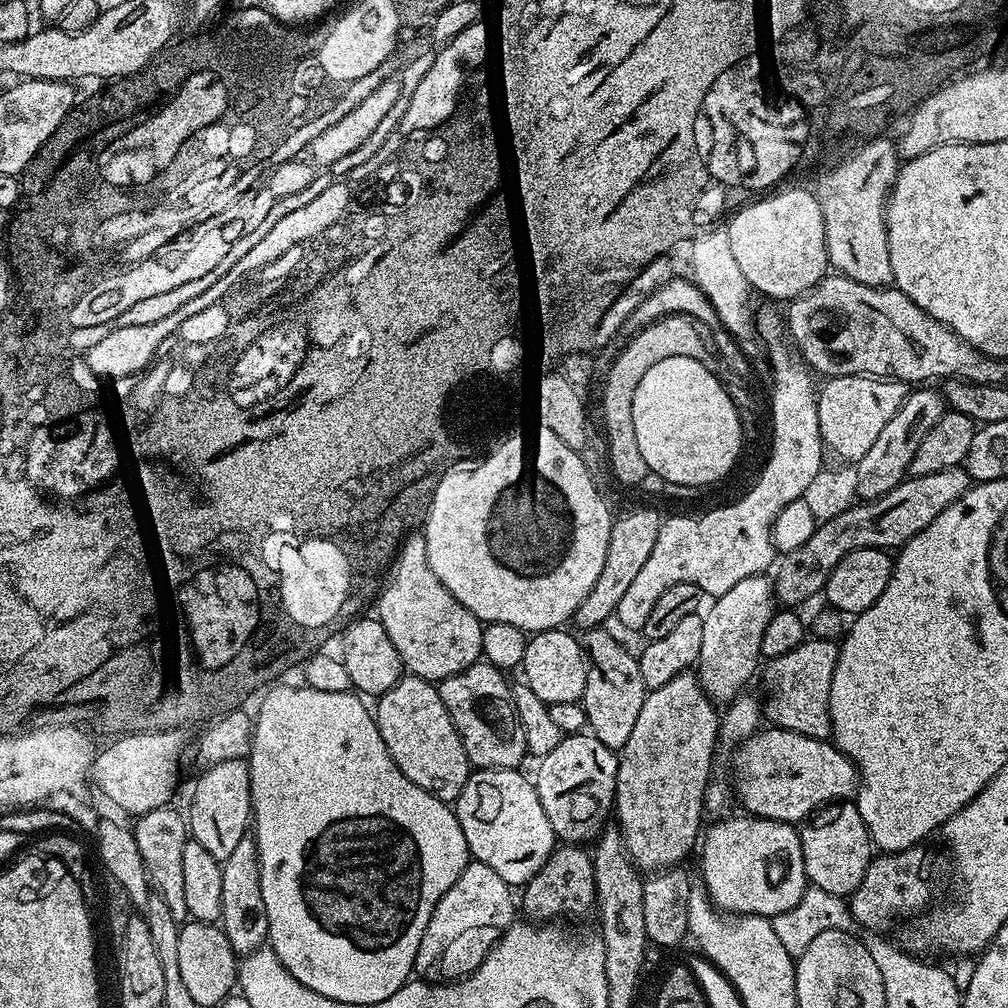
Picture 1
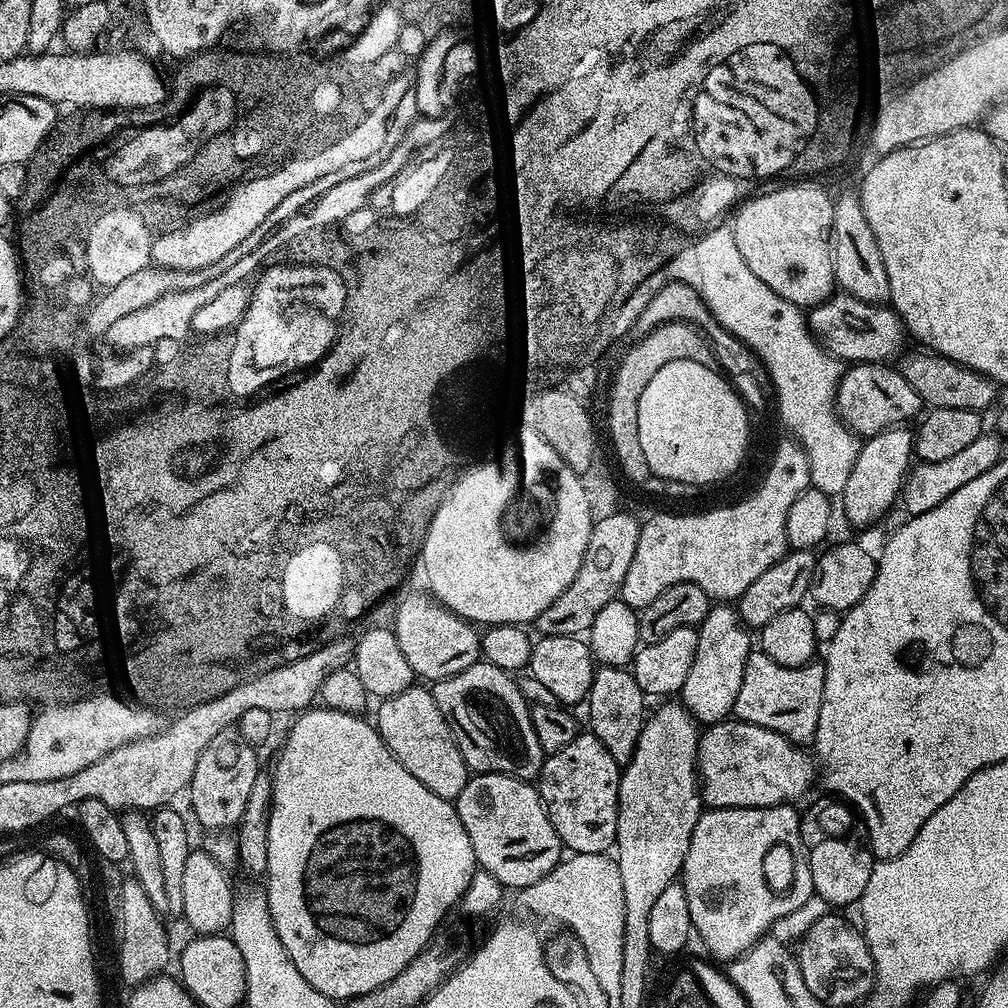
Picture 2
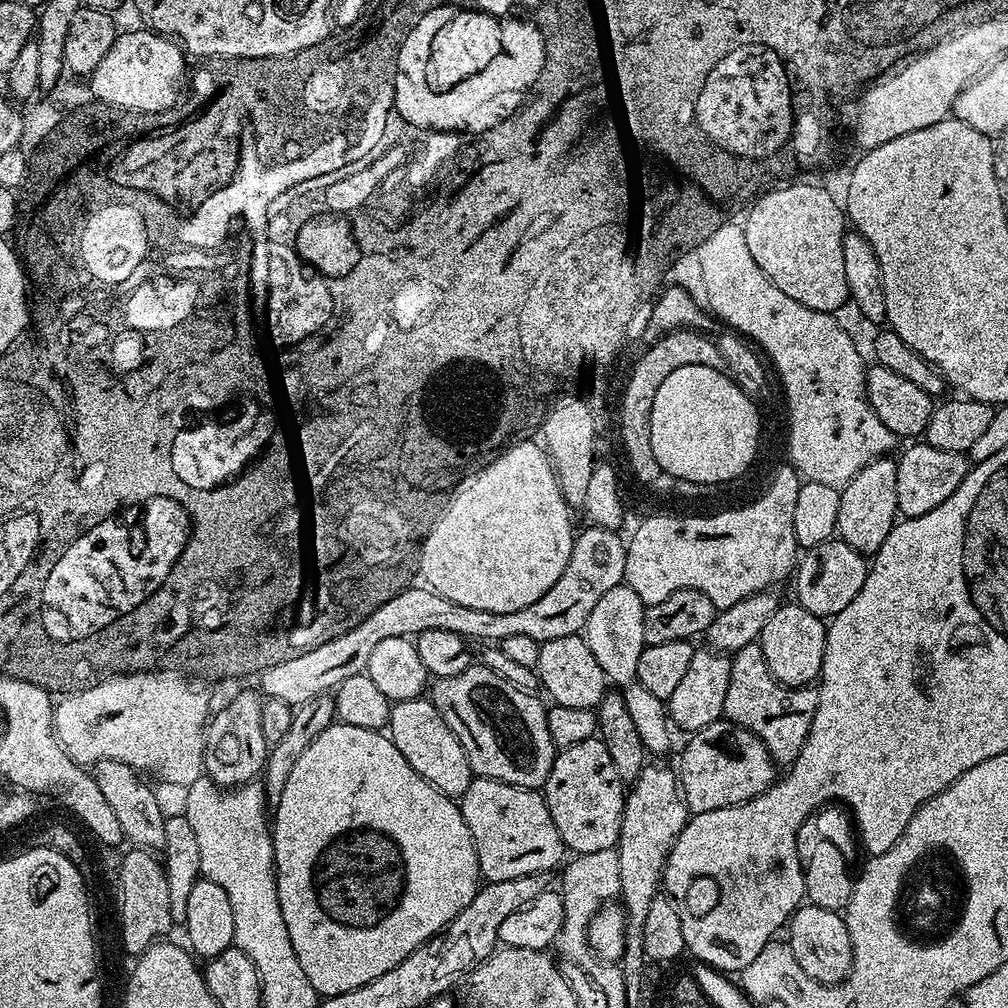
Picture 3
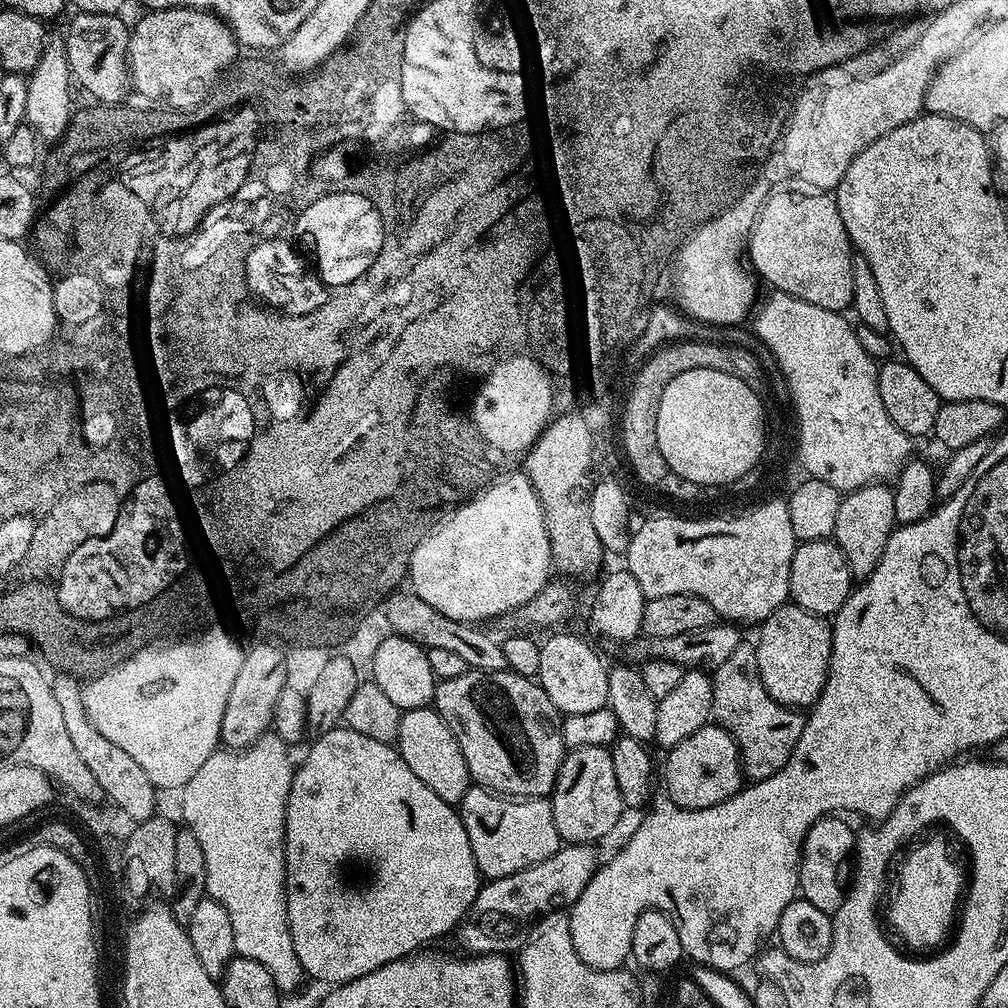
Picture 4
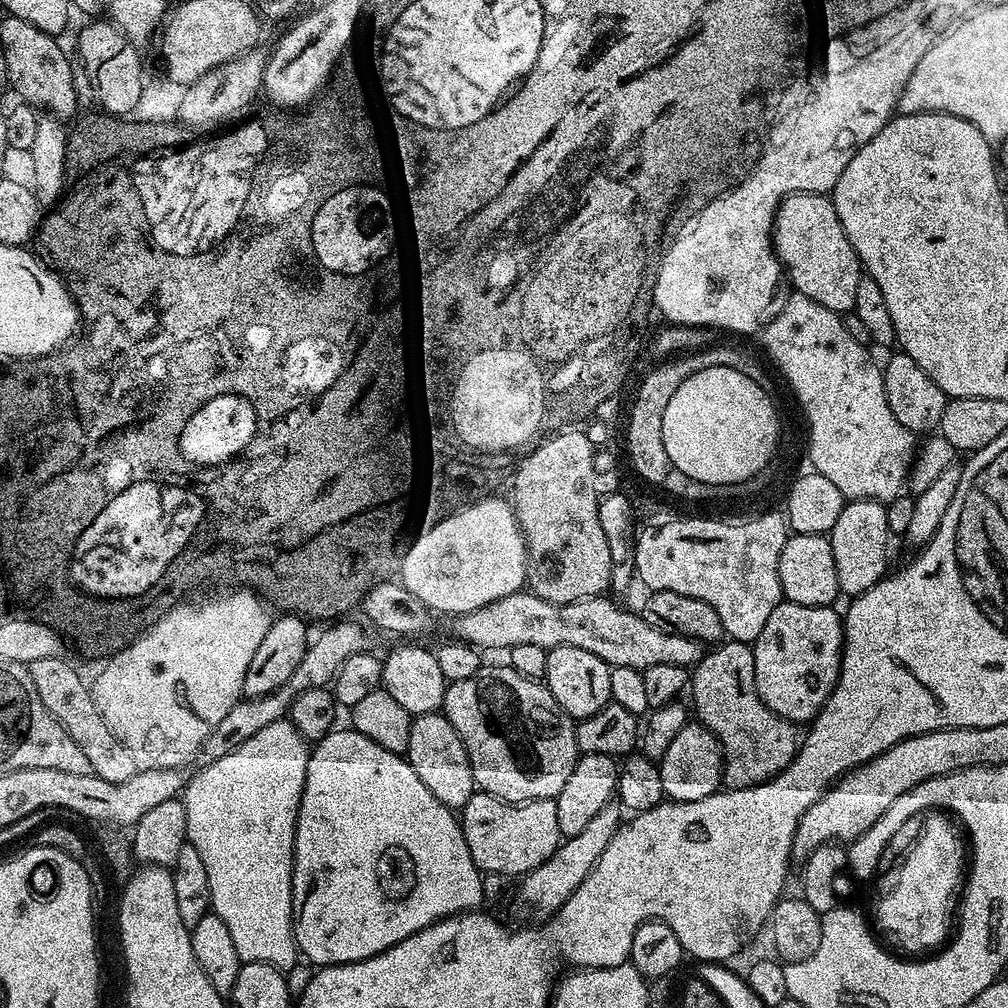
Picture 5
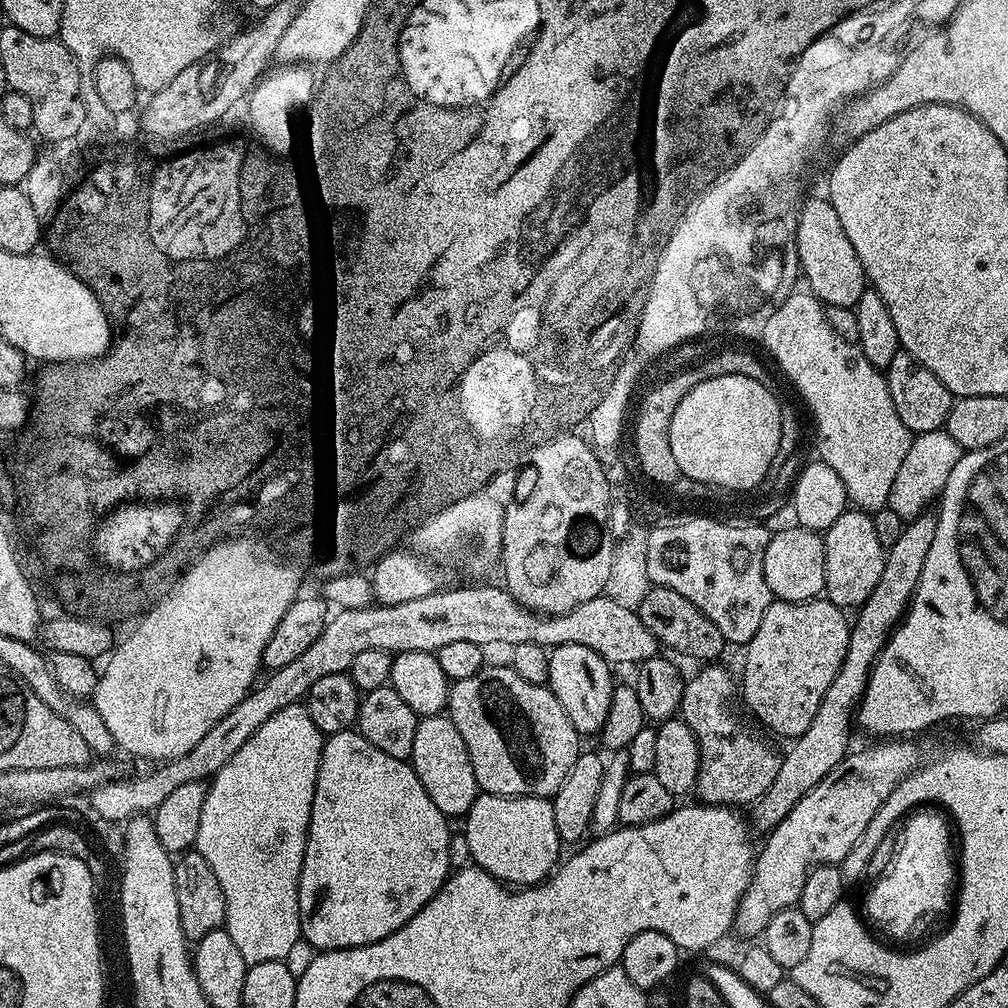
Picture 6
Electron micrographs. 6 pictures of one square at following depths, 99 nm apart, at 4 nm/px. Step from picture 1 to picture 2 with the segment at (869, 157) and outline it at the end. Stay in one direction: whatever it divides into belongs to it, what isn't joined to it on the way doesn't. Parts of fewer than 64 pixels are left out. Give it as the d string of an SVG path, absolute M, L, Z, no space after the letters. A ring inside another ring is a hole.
M859 195L844 196L834 204L832 242L836 257L836 283L847 295L862 302L884 304L890 294L890 278L886 278L886 266L882 262L882 250L874 238L874 230L866 220Z

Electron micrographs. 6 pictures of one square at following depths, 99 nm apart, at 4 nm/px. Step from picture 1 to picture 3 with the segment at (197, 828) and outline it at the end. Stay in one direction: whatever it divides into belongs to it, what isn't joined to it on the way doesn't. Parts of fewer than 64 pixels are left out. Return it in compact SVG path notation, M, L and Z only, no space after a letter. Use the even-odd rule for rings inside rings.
M259 691L240 692L220 713L211 717L204 737L204 772L207 779L224 788L234 788L241 784L255 781L264 771L264 764L268 761L270 747L262 732L262 706L265 701Z

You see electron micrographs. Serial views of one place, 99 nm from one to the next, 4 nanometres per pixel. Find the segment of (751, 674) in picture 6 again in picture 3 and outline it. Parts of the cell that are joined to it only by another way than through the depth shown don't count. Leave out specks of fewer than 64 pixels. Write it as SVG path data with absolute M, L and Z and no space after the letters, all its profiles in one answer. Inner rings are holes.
M798 602L791 603L781 603L780 608L770 614L766 626L762 626L758 643L766 658L766 666L770 666L770 674L788 688L802 688L811 685L820 675L828 629L821 617L810 614L810 610Z

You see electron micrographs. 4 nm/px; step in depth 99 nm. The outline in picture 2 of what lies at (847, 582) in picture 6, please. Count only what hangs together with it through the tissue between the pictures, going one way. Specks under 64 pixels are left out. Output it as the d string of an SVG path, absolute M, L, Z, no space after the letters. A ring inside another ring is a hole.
M911 427L887 428L877 436L867 437L860 445L858 462L854 462L854 470L850 470L850 479L842 493L845 518L856 528L868 528L878 523L891 510L892 503L895 500L897 503L913 460L914 432Z

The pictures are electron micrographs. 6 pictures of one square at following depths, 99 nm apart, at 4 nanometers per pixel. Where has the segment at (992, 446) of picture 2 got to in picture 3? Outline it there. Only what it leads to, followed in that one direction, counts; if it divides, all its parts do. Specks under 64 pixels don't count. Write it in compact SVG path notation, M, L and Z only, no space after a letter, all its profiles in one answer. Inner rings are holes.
M926 442L909 444L912 445L896 460L896 485L898 486L896 511L904 518L921 516L934 510L934 506L946 502L946 498L950 498L950 494L958 490L958 486L970 471L970 461L963 452L938 450Z

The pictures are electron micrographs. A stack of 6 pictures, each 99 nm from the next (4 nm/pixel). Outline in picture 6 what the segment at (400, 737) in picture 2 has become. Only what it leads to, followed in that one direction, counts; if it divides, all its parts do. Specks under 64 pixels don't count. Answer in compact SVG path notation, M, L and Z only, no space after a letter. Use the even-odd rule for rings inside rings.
M441 714L420 719L418 730L414 734L414 750L410 763L418 774L418 782L422 782L426 794L430 794L430 802L434 802L434 806L438 806L444 816L467 816L470 806L476 800L478 789L466 742L462 742L462 734L458 734L458 726L454 726L451 718Z

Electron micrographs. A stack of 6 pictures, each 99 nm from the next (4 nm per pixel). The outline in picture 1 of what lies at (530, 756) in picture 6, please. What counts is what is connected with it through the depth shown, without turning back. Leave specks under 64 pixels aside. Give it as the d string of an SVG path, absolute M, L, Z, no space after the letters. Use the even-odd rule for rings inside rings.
M487 662L471 664L466 670L448 676L439 681L438 691L450 718L454 722L456 732L460 735L462 746L468 755L468 763L473 769L481 768L514 768L519 769L520 763L528 756L526 746L526 730L522 730L522 722L518 722L516 707L512 701L510 680L507 680L501 669Z

